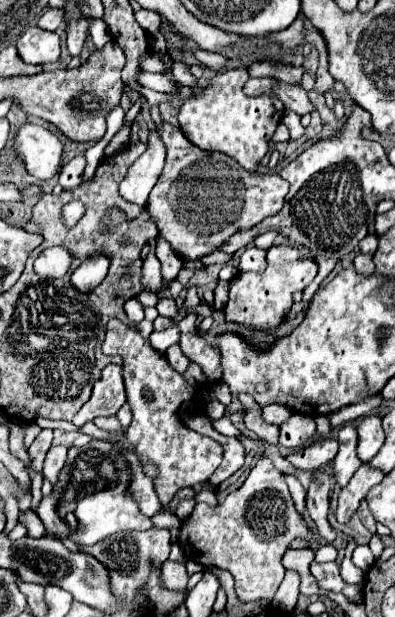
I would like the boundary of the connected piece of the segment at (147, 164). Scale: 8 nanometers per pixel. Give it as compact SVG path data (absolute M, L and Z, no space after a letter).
M151 131L149 143L151 147L129 167L125 179L119 185L119 195L125 201L135 203L139 207L147 207L147 197L153 185L157 183L165 163L163 143L159 143L159 137L155 135L155 131Z

